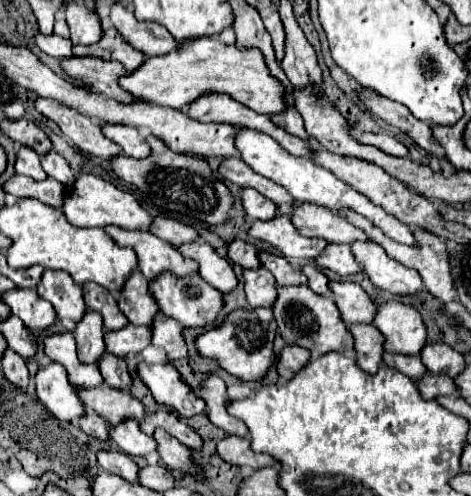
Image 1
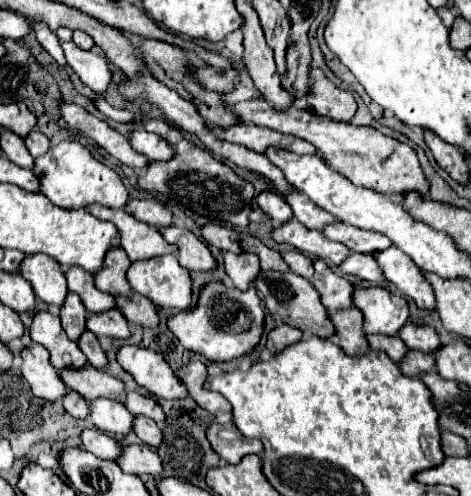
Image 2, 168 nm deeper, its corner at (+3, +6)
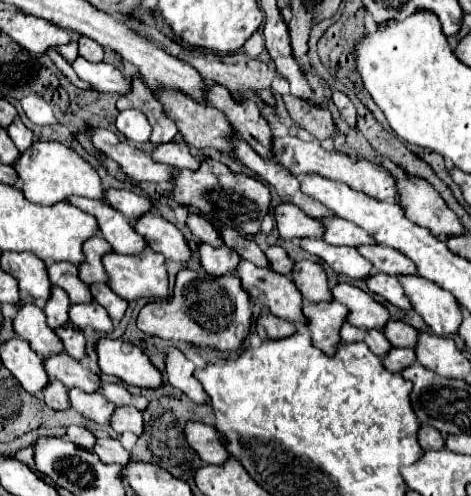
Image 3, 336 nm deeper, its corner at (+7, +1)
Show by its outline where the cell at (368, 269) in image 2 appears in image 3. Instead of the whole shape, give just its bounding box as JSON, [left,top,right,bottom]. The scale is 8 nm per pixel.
[366,273,412,311]

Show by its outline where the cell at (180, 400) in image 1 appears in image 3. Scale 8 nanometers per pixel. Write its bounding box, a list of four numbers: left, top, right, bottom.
[94,337,162,387]

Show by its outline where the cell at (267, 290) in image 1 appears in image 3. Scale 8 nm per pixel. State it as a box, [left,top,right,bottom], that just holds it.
[200,243,240,275]

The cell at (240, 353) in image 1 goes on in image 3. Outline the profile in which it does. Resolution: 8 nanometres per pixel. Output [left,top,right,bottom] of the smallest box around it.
[136,269,252,351]

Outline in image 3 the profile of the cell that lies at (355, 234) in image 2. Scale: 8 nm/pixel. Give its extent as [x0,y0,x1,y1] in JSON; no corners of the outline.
[358,245,418,275]

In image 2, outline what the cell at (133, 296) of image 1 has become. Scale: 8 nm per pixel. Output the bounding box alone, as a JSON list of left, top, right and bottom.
[94,246,132,296]

